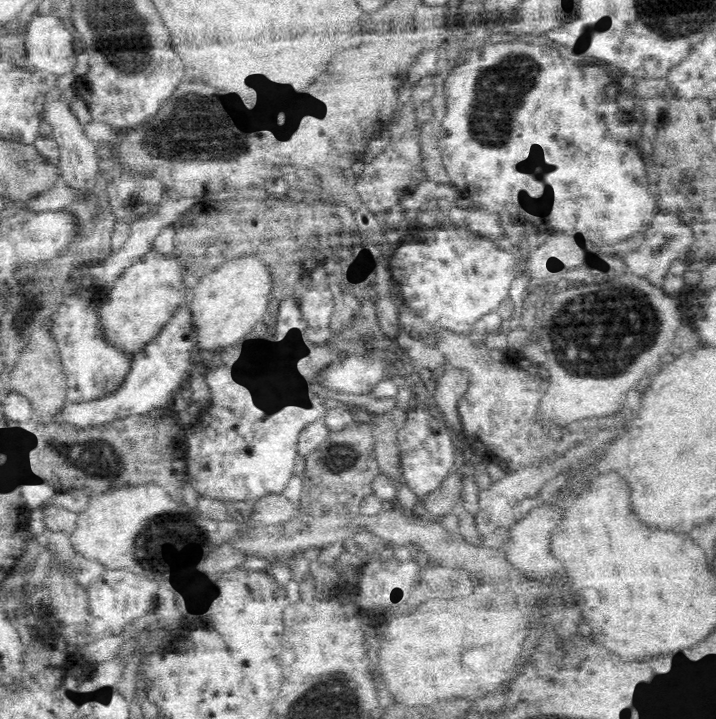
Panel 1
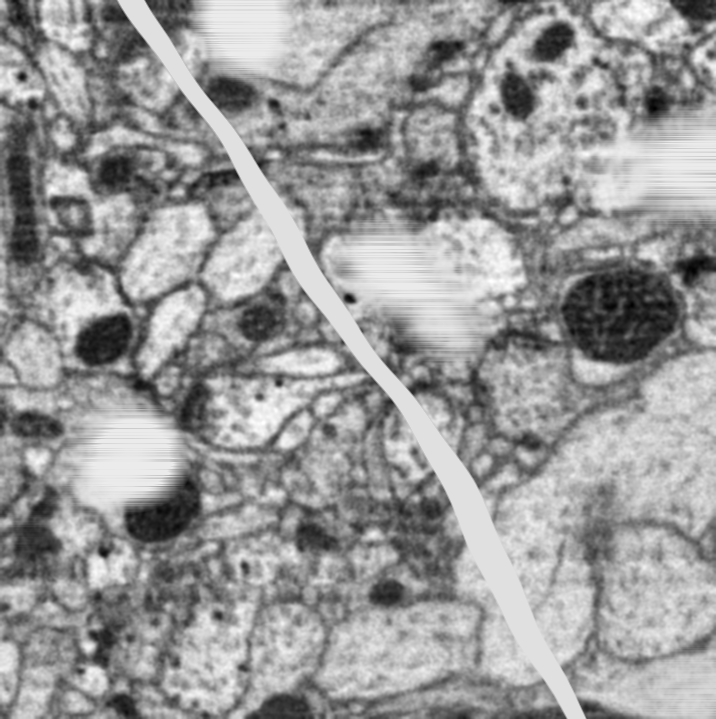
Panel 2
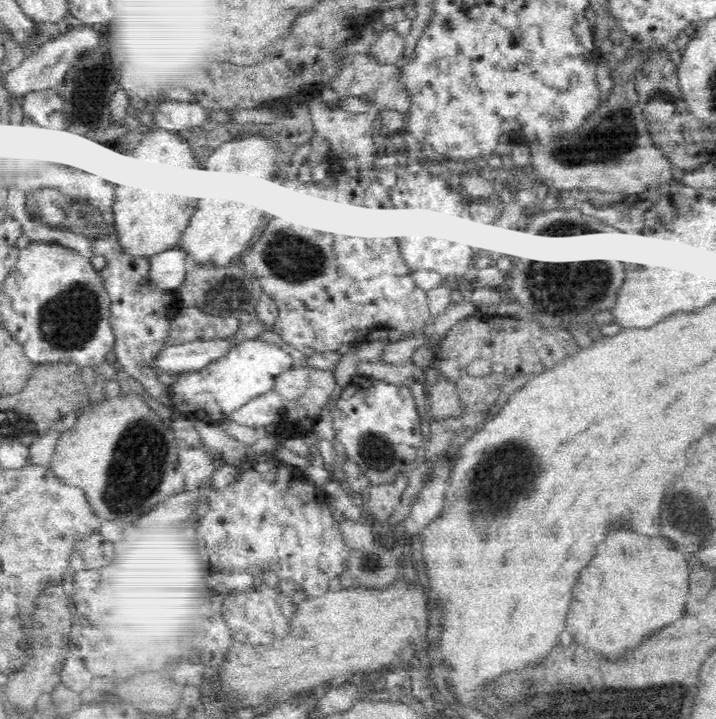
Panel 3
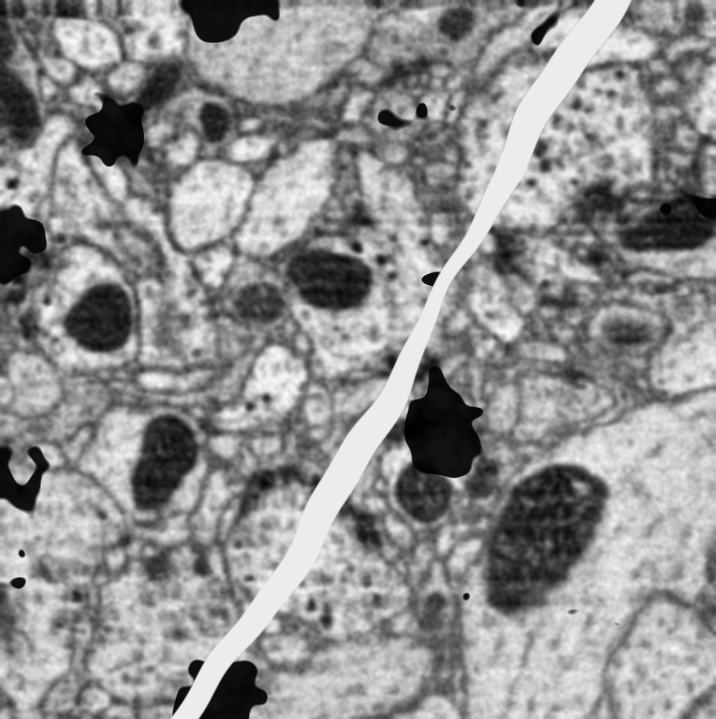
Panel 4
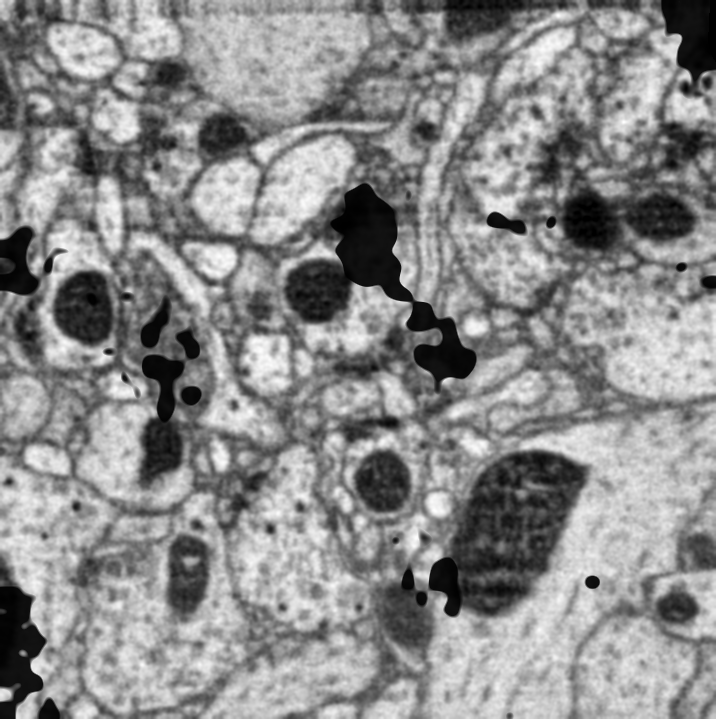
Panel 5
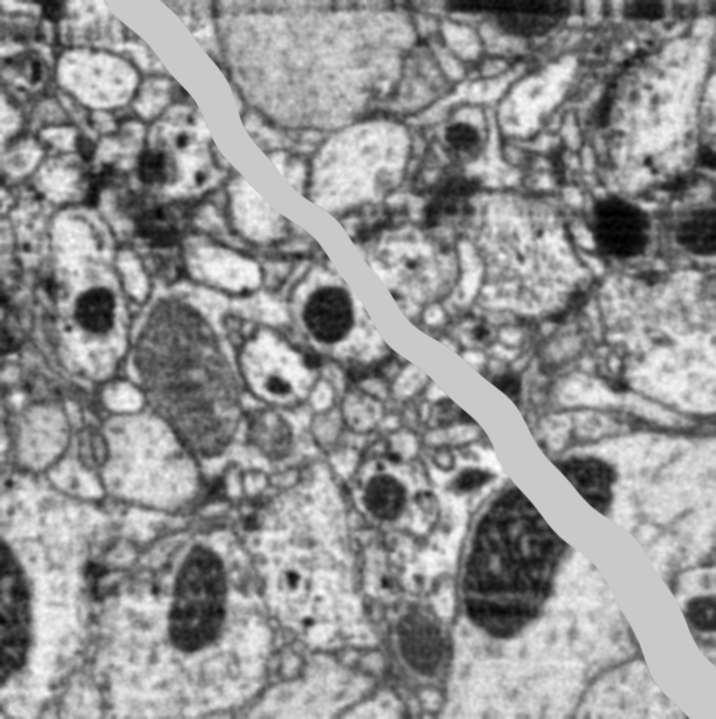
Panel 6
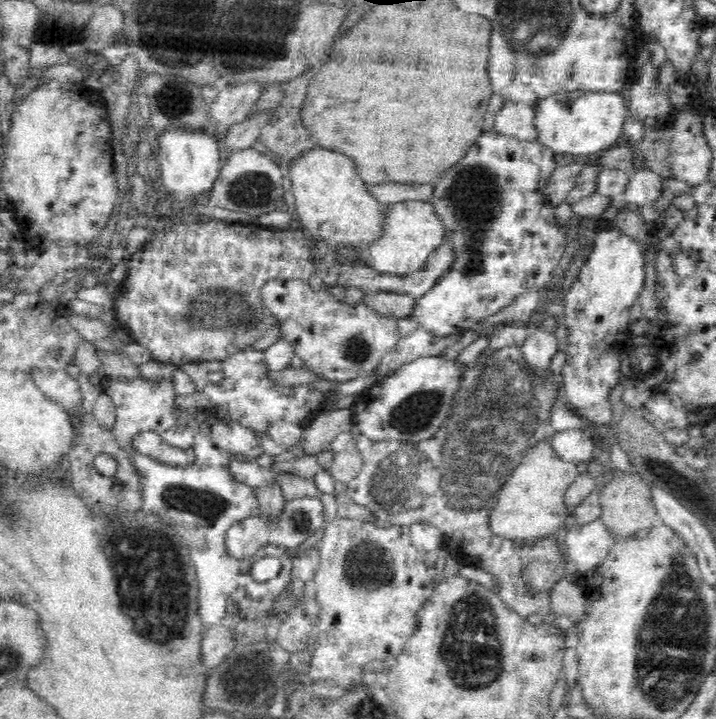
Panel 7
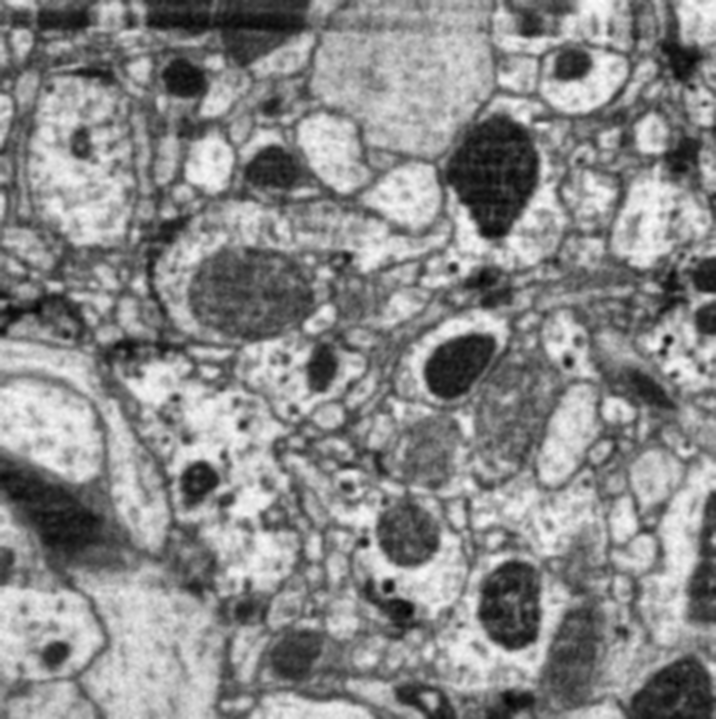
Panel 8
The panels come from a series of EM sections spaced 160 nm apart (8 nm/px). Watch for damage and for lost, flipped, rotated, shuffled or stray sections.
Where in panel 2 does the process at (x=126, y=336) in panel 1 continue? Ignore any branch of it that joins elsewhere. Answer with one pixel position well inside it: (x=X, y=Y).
(x=168, y=249)

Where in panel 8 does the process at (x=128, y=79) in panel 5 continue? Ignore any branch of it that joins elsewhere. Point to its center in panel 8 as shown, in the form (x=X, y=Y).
(x=517, y=74)

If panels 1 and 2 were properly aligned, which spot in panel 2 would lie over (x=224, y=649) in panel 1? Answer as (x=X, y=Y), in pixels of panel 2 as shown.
(x=202, y=619)

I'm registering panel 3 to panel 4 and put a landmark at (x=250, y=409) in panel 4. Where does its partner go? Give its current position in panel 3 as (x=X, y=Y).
(x=225, y=394)

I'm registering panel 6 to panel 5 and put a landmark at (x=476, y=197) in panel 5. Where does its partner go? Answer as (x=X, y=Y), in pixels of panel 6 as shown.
(x=508, y=196)

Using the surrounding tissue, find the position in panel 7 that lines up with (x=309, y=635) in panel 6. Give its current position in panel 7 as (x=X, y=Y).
(x=358, y=668)

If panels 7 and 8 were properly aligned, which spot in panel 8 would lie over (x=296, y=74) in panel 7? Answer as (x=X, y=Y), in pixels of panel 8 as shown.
(x=307, y=42)

